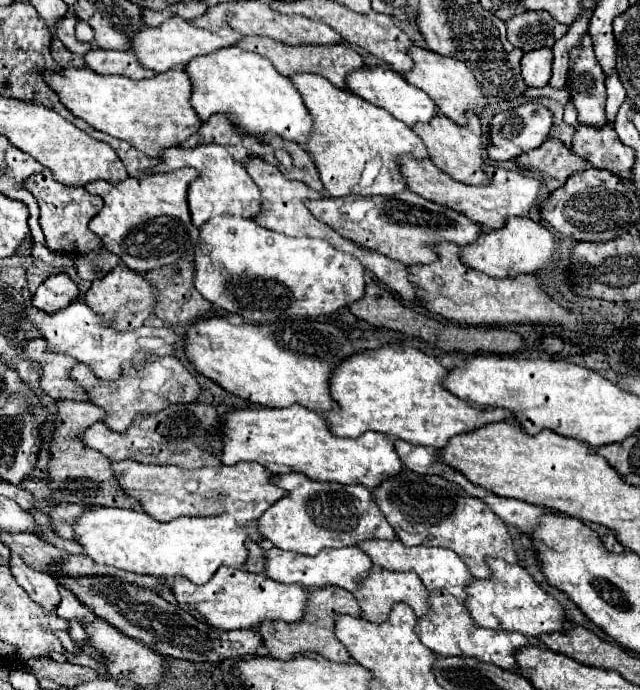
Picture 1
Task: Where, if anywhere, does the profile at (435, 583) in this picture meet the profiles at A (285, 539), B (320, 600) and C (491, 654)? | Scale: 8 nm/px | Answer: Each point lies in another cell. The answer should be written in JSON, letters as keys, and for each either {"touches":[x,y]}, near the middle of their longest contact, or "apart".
{"A":{"touches":[377,538]},"B":"apart","C":{"touches":[447,592]}}

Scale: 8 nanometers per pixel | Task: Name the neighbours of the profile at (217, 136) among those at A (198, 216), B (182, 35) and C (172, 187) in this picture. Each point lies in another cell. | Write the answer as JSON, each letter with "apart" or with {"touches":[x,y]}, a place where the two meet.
{"A":{"touches":[214,143]},"B":"apart","C":"apart"}

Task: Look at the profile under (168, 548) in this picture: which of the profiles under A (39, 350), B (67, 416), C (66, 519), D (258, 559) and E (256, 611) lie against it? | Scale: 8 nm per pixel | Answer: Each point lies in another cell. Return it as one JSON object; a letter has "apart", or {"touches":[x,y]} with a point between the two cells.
{"A":"apart","B":{"touches":[117,507]},"C":{"touches":[74,522]},"D":{"touches":[247,554]},"E":{"touches":[209,579]}}

